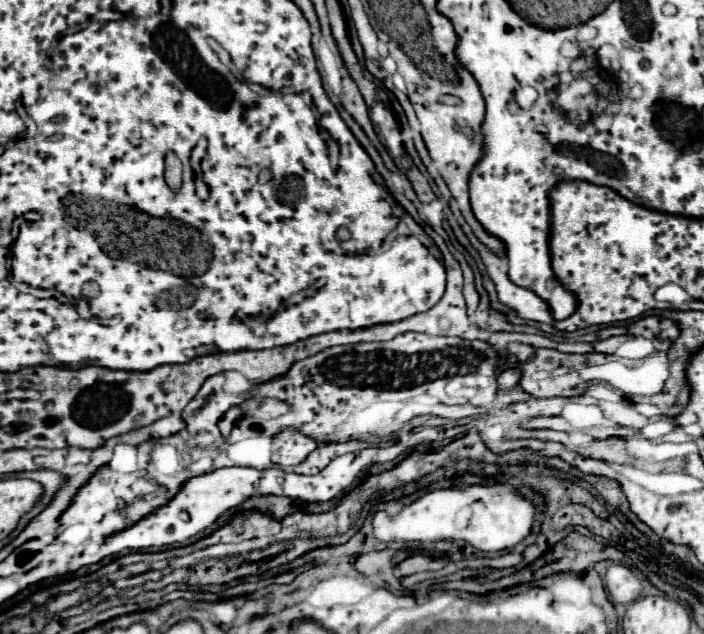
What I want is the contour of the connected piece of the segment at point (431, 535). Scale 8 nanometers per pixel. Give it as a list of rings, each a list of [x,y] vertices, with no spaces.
[[[451,487],[431,491],[419,501],[403,507],[397,515],[379,513],[373,521],[375,537],[383,543],[435,543],[435,541],[465,541],[483,553],[497,553],[521,543],[533,527],[535,509],[529,501],[517,495],[513,487]]]

